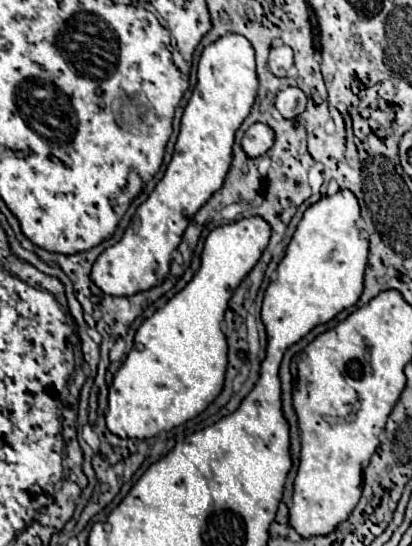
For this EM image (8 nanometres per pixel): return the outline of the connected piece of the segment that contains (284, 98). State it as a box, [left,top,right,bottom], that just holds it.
[276,88,306,118]

